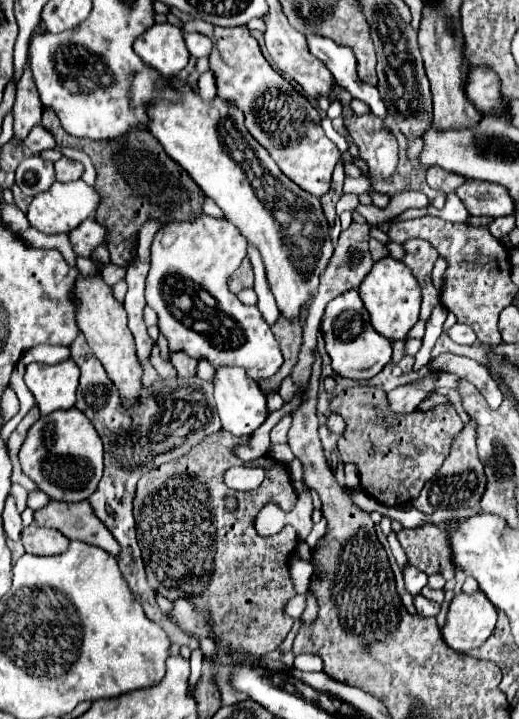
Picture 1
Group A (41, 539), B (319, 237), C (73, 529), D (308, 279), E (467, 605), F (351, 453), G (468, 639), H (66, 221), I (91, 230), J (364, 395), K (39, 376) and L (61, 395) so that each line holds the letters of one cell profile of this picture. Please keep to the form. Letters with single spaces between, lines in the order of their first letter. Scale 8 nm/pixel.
A
B D
C
E G
F J
H
I
K L

